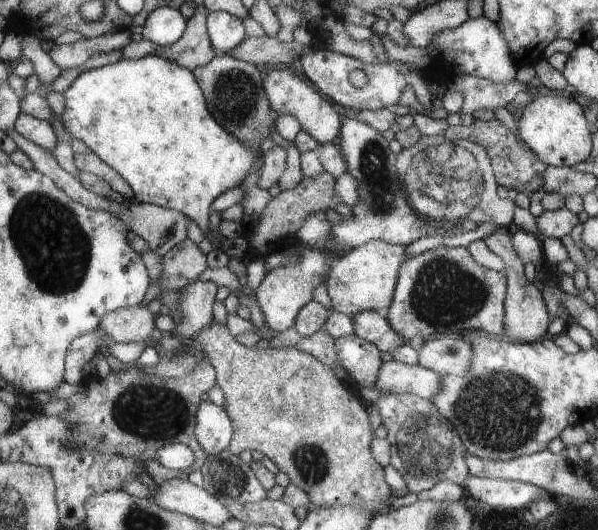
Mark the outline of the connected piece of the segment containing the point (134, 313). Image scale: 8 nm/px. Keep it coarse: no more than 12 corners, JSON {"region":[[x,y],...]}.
{"region":[[149,306],[119,308],[100,326],[113,343],[147,341],[158,315]]}

